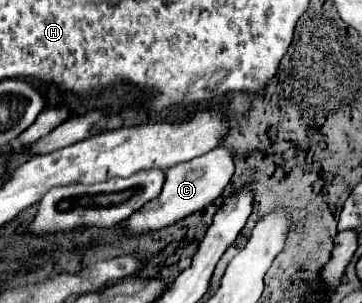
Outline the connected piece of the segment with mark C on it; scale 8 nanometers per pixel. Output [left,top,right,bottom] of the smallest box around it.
[122,148,234,236]

